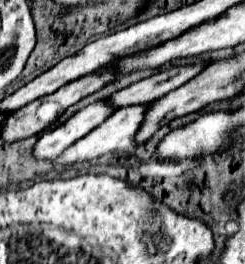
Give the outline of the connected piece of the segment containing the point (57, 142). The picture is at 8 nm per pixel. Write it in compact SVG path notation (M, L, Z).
M109 100L89 104L87 108L71 116L65 124L41 134L41 138L35 144L35 158L57 158L59 154L63 154L65 148L69 148L79 138L87 136L93 128L103 124L103 120L107 120L115 110L117 106Z

